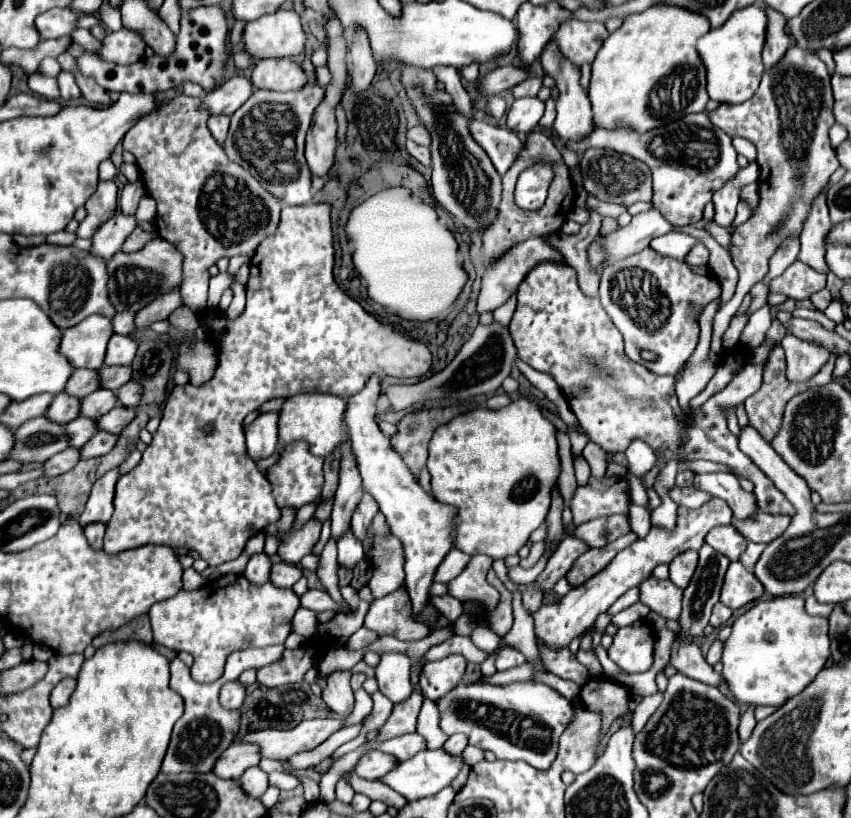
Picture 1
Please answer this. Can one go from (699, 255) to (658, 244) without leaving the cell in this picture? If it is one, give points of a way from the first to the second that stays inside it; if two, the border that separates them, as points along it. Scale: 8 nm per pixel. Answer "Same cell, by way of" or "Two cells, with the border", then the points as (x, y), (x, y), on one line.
Two cells, with the border (684, 262), (687, 253), (689, 253), (689, 251), (695, 245), (701, 243)

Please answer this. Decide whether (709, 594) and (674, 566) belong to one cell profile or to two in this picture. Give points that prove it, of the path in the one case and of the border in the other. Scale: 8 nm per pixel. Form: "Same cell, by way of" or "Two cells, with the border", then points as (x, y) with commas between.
Two cells, with the border (684, 590), (687, 588), (687, 585), (689, 585), (693, 573), (697, 568), (698, 552)

